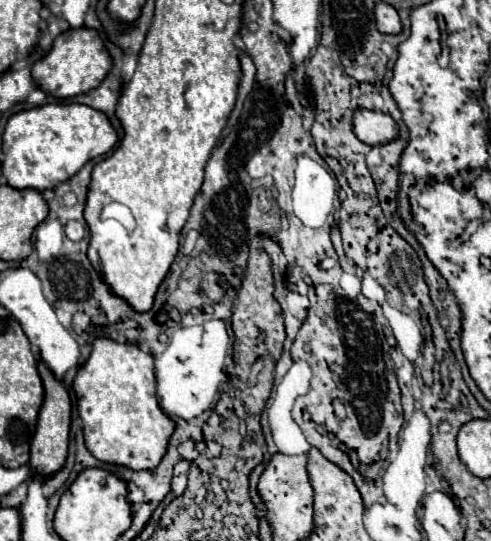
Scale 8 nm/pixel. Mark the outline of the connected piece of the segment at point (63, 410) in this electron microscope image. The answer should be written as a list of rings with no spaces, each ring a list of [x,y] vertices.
[[[43,360],[37,362],[39,368],[39,376],[43,380],[43,388],[45,388],[45,402],[39,410],[39,422],[37,422],[37,432],[33,436],[31,442],[31,466],[37,474],[43,476],[51,476],[55,474],[65,458],[67,458],[67,444],[69,444],[69,424],[71,424],[71,398],[67,388],[63,386],[63,382],[59,378],[55,378],[55,374],[45,366]]]

